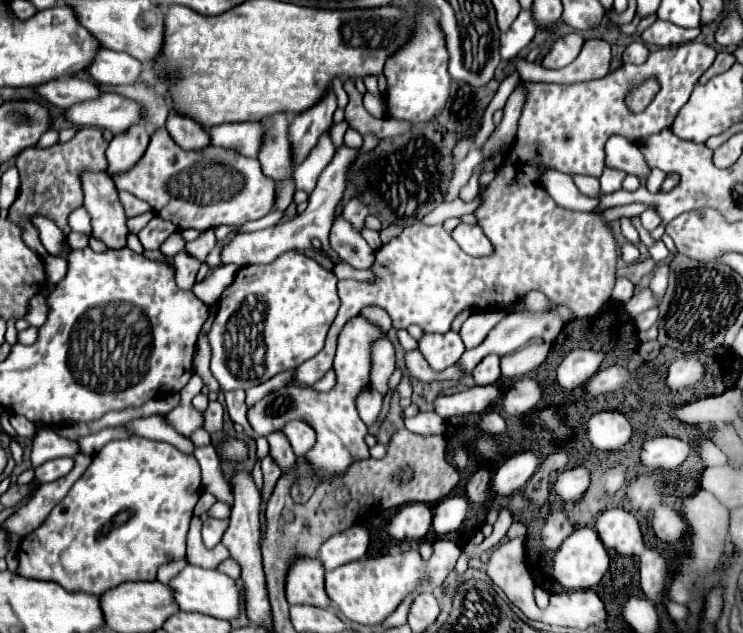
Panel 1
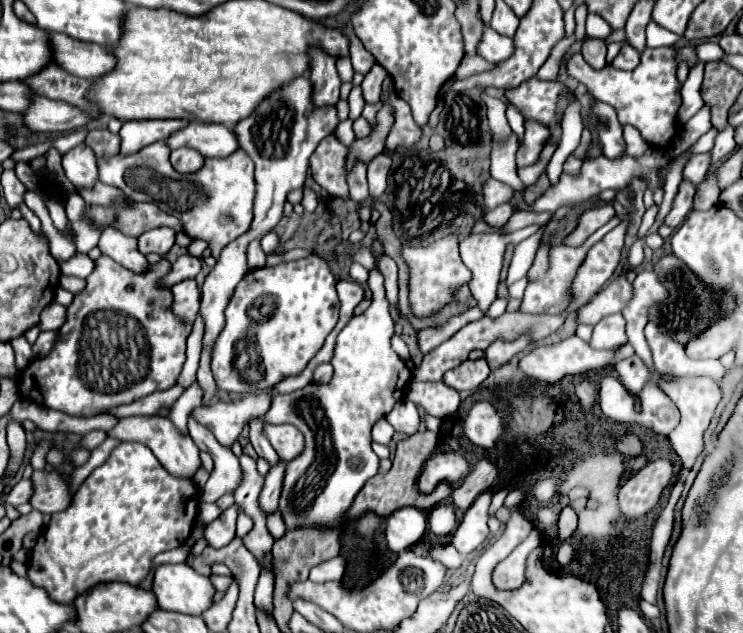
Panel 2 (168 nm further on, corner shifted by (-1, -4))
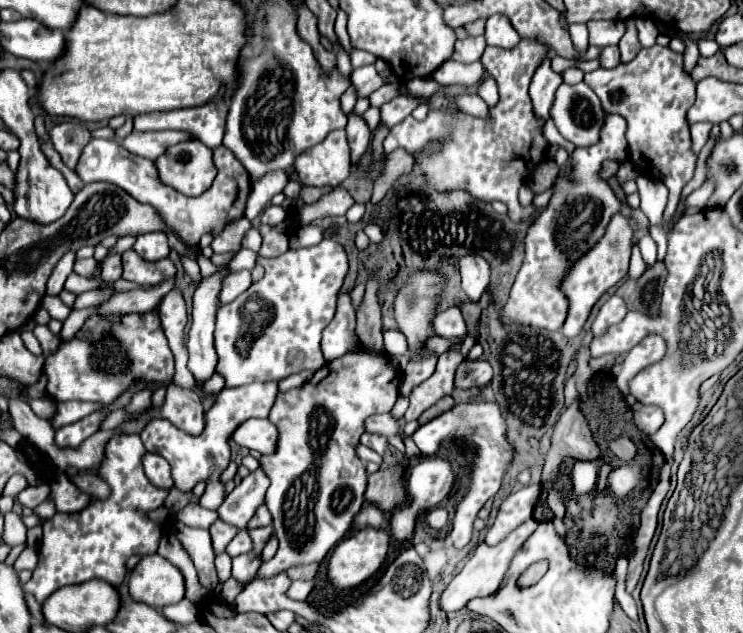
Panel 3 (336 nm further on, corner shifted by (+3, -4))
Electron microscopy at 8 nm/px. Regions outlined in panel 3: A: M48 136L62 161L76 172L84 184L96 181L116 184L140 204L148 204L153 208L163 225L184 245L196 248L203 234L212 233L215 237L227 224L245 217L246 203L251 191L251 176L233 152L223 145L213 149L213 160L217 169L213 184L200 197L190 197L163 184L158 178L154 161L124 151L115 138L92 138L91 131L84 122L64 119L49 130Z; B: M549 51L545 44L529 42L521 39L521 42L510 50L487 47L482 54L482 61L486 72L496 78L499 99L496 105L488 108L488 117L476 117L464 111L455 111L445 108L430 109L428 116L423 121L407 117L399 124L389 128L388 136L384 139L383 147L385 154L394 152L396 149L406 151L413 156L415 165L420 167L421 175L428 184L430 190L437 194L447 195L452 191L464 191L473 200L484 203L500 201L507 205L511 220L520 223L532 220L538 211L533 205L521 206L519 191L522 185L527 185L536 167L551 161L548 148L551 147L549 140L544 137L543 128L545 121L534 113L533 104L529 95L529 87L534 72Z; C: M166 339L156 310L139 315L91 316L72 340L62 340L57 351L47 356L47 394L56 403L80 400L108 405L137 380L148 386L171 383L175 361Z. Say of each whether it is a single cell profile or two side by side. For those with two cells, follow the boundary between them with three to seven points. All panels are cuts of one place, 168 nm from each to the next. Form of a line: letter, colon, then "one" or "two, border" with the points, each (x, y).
A: two, border (92, 138), (81, 150), (74, 170)
B: one
C: one

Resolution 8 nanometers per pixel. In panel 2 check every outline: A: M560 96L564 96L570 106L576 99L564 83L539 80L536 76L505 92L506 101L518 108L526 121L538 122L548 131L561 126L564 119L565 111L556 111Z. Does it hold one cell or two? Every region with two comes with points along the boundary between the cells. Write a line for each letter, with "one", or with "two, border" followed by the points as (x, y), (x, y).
A: one

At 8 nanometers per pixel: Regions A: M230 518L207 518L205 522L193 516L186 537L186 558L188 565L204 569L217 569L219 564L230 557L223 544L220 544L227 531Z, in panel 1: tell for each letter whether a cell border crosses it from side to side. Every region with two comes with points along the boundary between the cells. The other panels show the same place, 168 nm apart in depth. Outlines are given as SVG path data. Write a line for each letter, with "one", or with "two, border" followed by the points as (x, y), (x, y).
A: two, border (204, 522), (201, 526), (201, 538), (204, 544), (207, 547), (212, 547), (219, 543)

